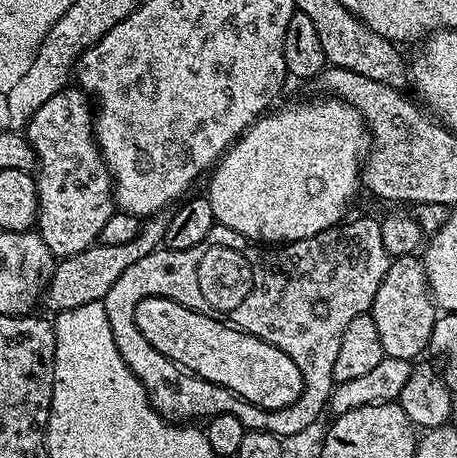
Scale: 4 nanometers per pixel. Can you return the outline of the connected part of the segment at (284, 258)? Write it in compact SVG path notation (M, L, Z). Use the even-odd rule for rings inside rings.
M350 220L322 230L317 236L295 240L283 246L261 246L226 226L216 224L210 234L198 242L198 246L190 246L190 250L173 250L161 246L155 252L146 254L146 258L138 258L134 266L124 271L122 278L110 286L110 294L106 294L102 301L106 310L106 322L110 322L110 334L114 334L114 346L118 346L122 362L126 362L138 382L142 382L158 415L173 422L200 422L196 420L203 421L218 414L234 414L234 418L242 422L245 430L269 432L281 438L298 434L306 426L317 423L321 419L320 415L325 415L328 399L336 384L334 361L338 345L342 342L342 333L346 331L346 326L350 326L353 318L371 309L374 294L378 294L378 286L382 284L390 263L386 246L382 246L380 220ZM151 296L178 300L182 306L192 311L223 320L262 341L276 345L278 350L284 351L294 360L301 371L304 383L301 396L284 409L262 409L230 389L203 380L159 353L135 324L135 307Z

